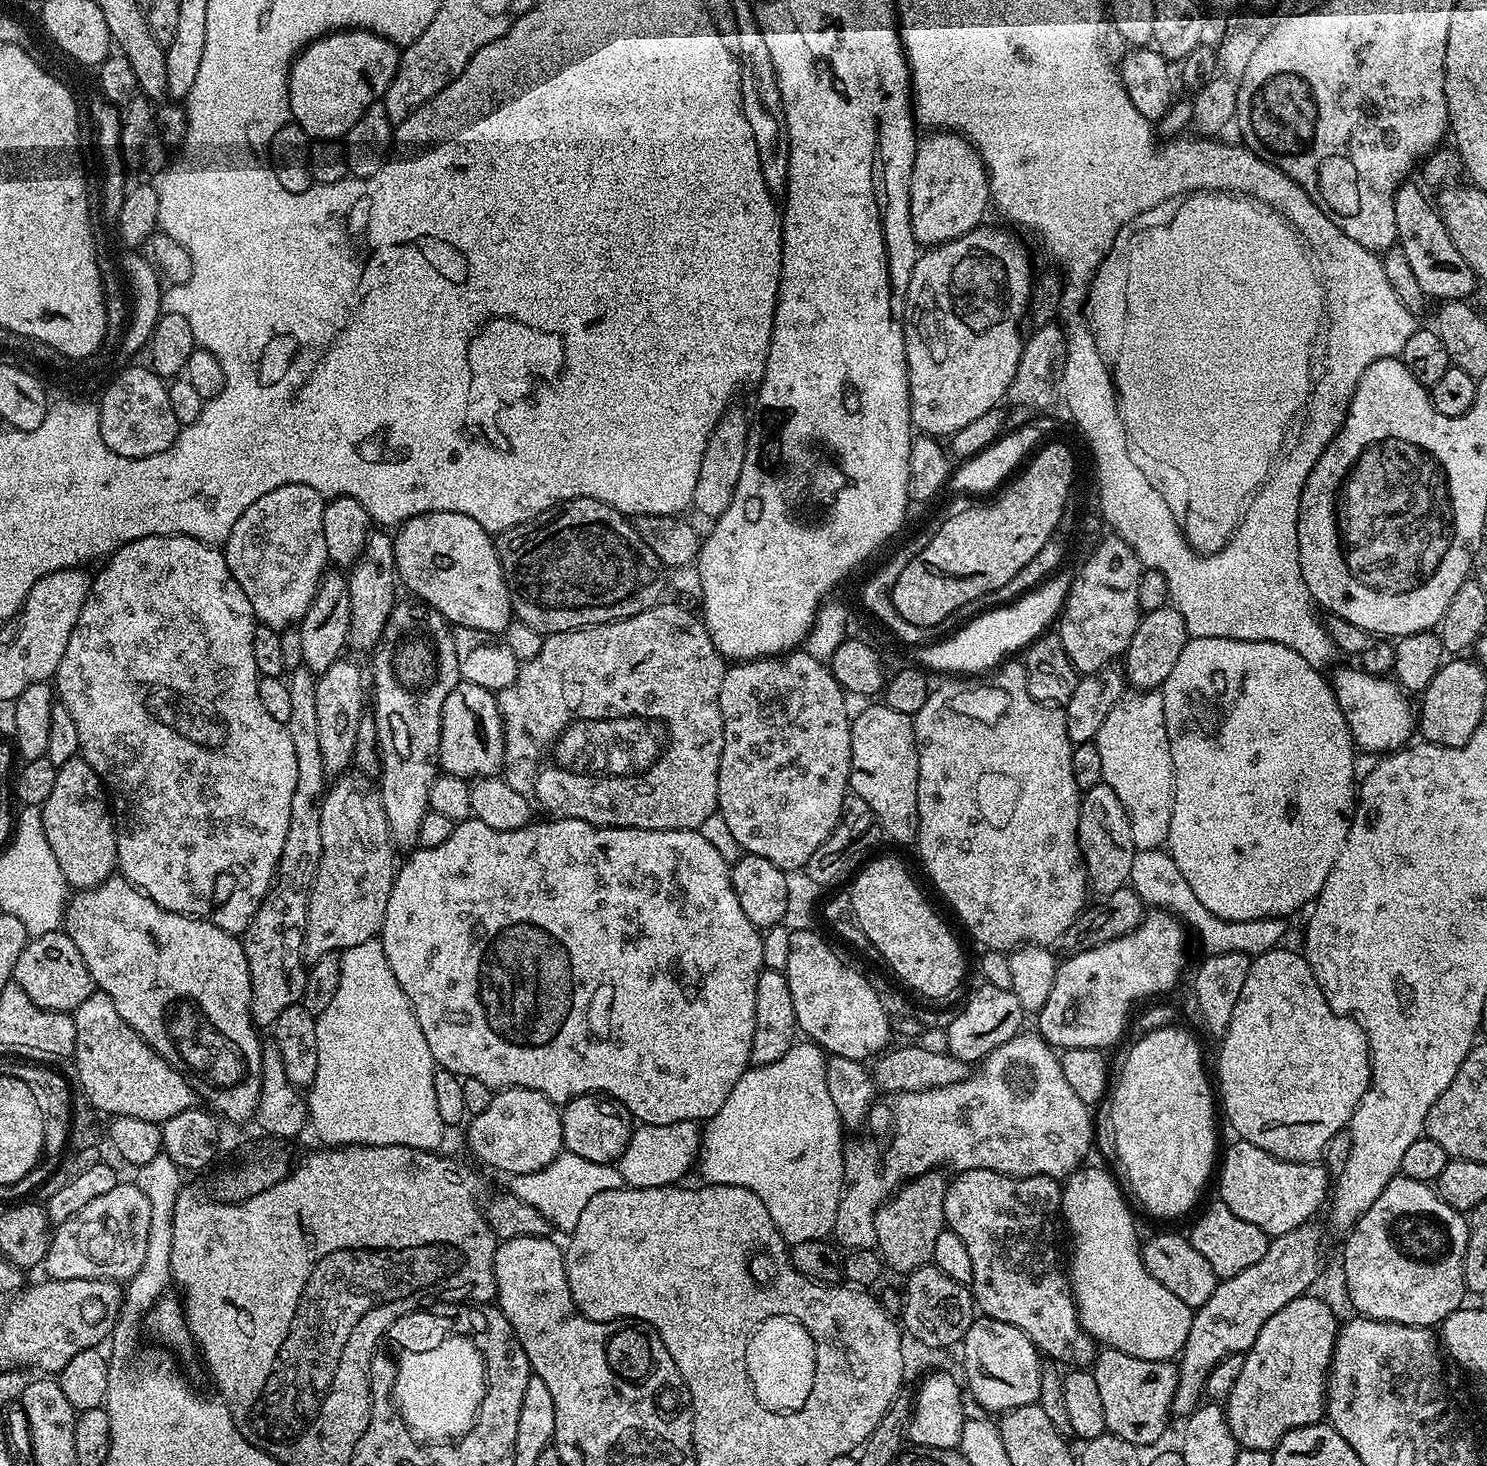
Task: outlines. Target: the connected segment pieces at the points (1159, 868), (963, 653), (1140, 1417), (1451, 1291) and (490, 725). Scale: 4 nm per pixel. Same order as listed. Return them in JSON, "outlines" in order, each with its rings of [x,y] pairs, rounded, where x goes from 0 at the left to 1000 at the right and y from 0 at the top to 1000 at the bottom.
{"outlines":[[[[781,578],[766,579],[761,591],[759,598],[760,604],[766,610],[770,617],[780,621],[786,621],[794,626],[798,632],[804,634],[808,644],[813,651],[822,650],[837,650],[845,652],[859,646],[865,636],[866,628],[863,626],[857,627],[843,627],[838,629],[827,629],[822,628],[811,621],[808,615],[803,611],[800,602],[792,593],[787,582]]],[[[716,389],[709,390],[698,400],[680,411],[662,416],[634,435],[617,441],[615,445],[617,451],[616,452],[627,458],[628,457],[638,458],[635,460],[649,461],[666,458],[678,448],[691,442],[709,425],[715,417],[716,408],[719,405],[719,400],[721,399],[720,391]]],[[[742,918],[738,922],[737,929],[733,934],[736,943],[738,943],[738,949],[741,953],[741,962],[744,964],[744,975],[747,979],[757,981],[757,984],[763,985],[765,988],[771,988],[771,985],[777,985],[780,979],[785,974],[785,966],[788,960],[788,954],[794,939],[792,931],[788,928],[771,928],[763,926],[753,918]]],[[[941,801],[927,814],[927,820],[916,828],[916,831],[906,841],[904,849],[904,876],[911,894],[922,900],[932,900],[935,903],[948,903],[963,906],[971,902],[976,895],[985,889],[985,859],[987,847],[987,833],[977,825],[966,814],[962,807],[950,805]]],[[[310,465],[303,471],[300,482],[297,482],[297,498],[296,499],[296,514],[295,521],[301,529],[309,532],[336,529],[339,523],[339,490],[336,489],[334,475],[324,468]]]]}

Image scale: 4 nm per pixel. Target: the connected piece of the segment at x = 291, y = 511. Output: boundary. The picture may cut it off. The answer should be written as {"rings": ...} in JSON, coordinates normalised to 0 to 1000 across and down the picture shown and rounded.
{"rings":[[[193,330],[176,337],[168,348],[157,356],[155,367],[149,372],[152,386],[168,408],[173,424],[186,430],[201,426],[211,411],[213,403],[221,387],[219,367],[217,359],[219,339],[205,330]]]}

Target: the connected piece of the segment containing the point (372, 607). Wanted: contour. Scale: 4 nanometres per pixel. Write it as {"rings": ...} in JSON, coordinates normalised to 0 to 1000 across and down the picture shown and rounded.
{"rings":[[[248,362],[243,378],[240,381],[239,385],[236,385],[233,391],[234,402],[235,402],[235,430],[234,430],[233,441],[235,443],[240,442],[242,445],[248,444],[247,445],[249,445],[255,440],[264,415],[268,411],[265,368],[262,364],[260,366],[258,363],[260,362]]]}

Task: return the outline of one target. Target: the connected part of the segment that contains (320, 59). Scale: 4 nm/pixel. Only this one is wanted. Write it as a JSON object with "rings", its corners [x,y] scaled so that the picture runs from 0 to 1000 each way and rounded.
{"rings":[[[244,20],[221,22],[220,25],[210,28],[197,41],[196,48],[194,50],[194,75],[196,81],[210,96],[233,93],[238,83],[241,83],[245,75],[258,66],[266,50],[269,37],[270,33],[260,25]]]}

